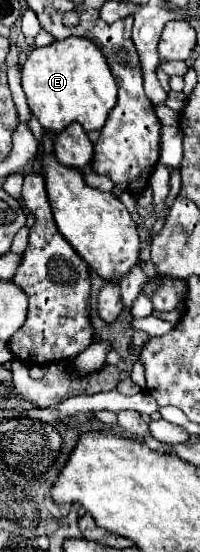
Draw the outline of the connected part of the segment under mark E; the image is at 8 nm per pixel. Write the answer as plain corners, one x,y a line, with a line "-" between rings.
86,38
54,40
50,46
34,48
22,66
22,88
42,128
54,134
72,122
80,122
86,132
100,130
116,104
116,80
98,46

